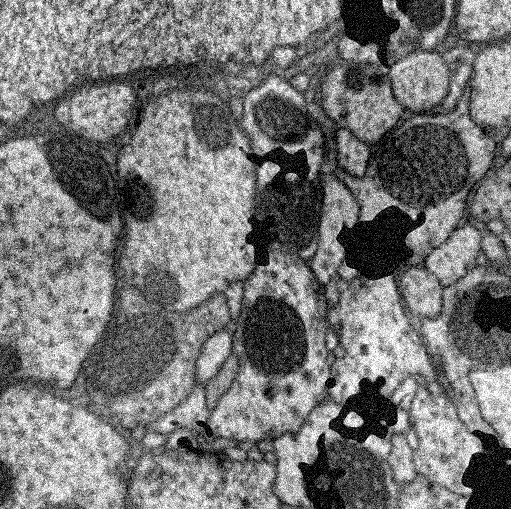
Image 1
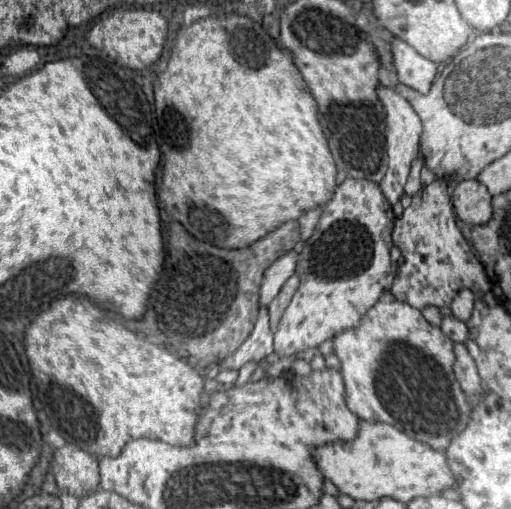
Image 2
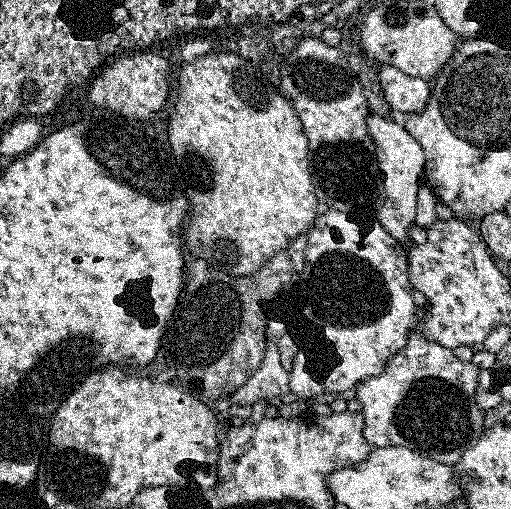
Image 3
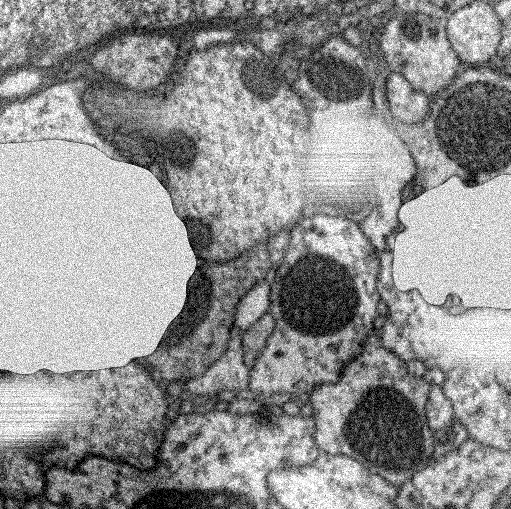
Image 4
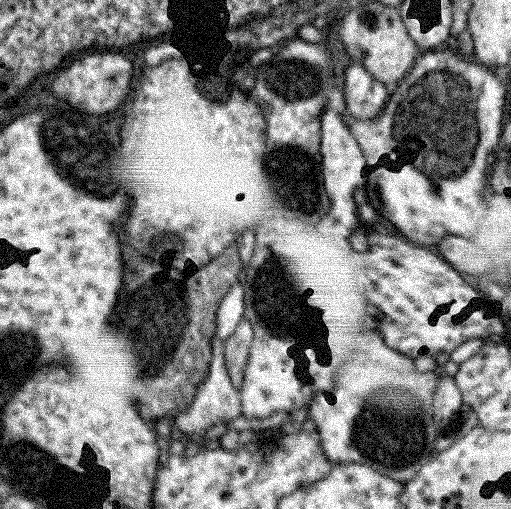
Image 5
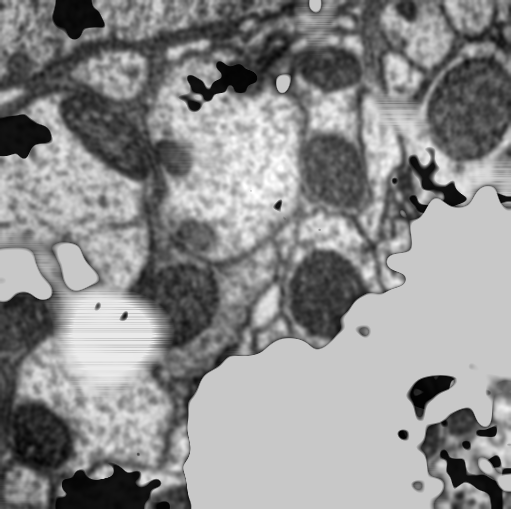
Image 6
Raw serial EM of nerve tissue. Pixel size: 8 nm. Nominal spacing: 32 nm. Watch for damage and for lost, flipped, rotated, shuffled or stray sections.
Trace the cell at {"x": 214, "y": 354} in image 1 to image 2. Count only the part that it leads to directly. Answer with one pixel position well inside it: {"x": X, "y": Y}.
{"x": 281, "y": 271}

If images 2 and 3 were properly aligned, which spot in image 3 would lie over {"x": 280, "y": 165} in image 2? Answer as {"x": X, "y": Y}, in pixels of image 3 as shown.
{"x": 274, "y": 197}

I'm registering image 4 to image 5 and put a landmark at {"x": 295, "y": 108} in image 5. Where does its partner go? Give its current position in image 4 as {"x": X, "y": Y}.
{"x": 338, "y": 108}

